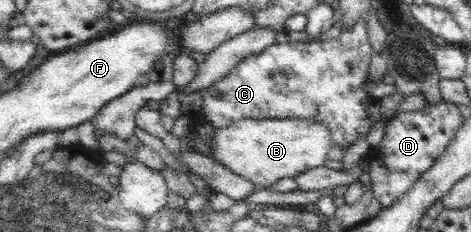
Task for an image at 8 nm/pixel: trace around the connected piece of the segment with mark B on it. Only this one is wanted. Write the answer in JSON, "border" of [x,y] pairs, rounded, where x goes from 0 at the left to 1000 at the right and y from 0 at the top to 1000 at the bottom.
{"border":[[[626,504],[507,522],[490,552],[461,560],[448,642],[473,716],[573,815],[594,763],[622,763],[650,728],[688,716],[707,634],[705,569],[690,530]]]}

